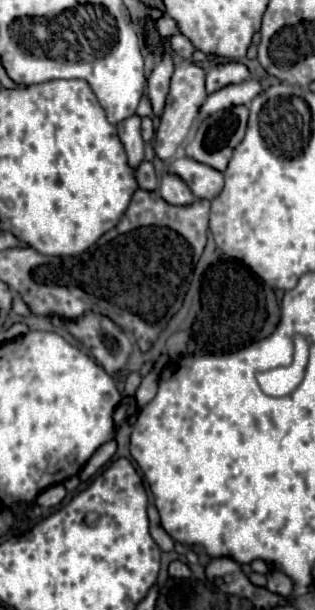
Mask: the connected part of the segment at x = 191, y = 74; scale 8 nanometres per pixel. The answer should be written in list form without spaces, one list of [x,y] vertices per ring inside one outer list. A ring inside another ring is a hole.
[[[191,62],[177,64],[177,68],[173,72],[173,78],[171,78],[171,90],[169,90],[169,96],[167,96],[167,104],[165,104],[165,110],[161,114],[161,124],[155,132],[155,156],[159,160],[167,162],[175,156],[177,146],[191,132],[191,126],[193,126],[193,122],[197,118],[197,112],[199,112],[201,104],[205,102],[205,98],[207,98],[205,72],[199,66],[191,64]]]

